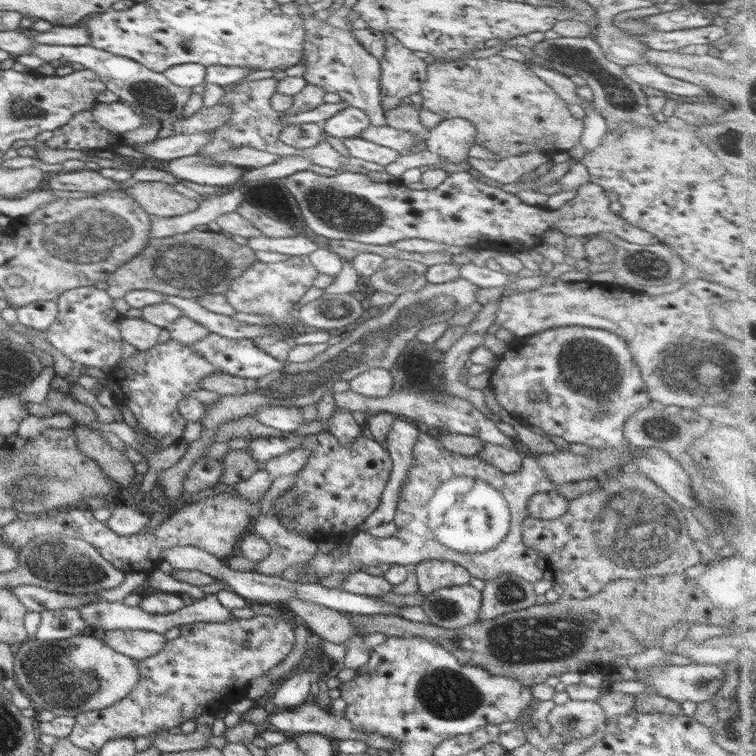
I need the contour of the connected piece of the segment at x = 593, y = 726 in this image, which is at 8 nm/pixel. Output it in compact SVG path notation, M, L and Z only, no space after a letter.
M571 699L563 704L553 704L544 720L549 725L549 731L561 736L560 746L593 734L606 722L605 712L596 701Z

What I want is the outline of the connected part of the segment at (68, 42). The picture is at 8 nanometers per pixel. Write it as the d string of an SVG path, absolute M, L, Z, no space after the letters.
M77 24L74 26L53 25L50 30L42 34L34 34L31 30L25 31L24 34L36 44L59 46L62 50L75 46L88 46L91 42L86 28Z

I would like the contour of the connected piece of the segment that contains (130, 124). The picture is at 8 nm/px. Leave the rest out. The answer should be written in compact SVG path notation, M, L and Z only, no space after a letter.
M119 101L112 104L92 105L89 112L101 128L105 128L111 133L135 130L142 125L142 119L135 115L132 107Z

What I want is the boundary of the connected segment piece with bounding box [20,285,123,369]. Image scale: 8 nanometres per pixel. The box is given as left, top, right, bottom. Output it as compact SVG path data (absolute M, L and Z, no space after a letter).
M94 285L81 286L62 292L56 298L57 311L53 323L45 330L29 330L21 332L23 336L37 336L59 350L75 365L91 366L101 369L103 366L113 367L121 358L121 340L118 322L122 318L113 309L112 298L102 289Z

